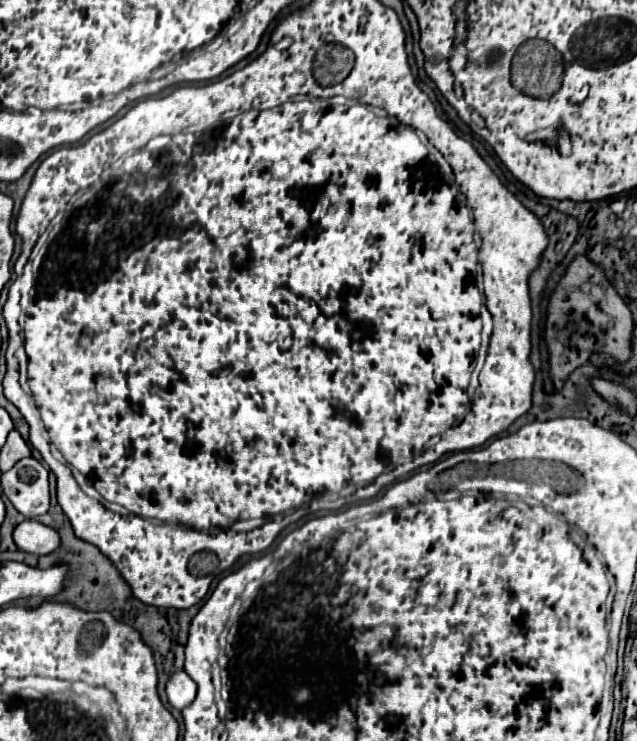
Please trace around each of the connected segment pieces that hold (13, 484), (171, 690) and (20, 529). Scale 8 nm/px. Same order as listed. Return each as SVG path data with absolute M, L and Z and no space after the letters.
M24 458L2 474L2 490L26 518L36 518L50 508L48 470L36 458Z
M180 670L170 676L170 680L166 684L166 694L174 708L184 710L196 696L196 682L184 670Z
M24 520L14 530L14 542L28 554L44 556L60 546L60 534L38 520Z

